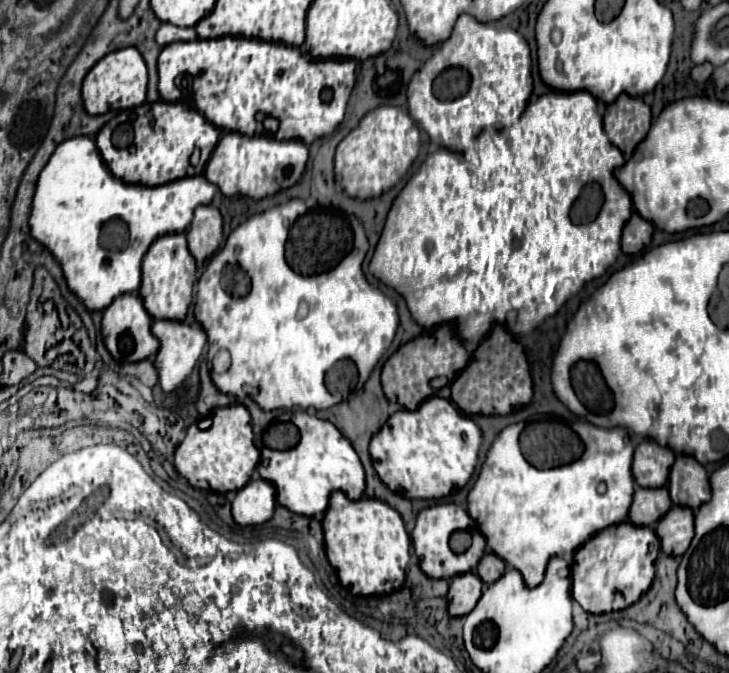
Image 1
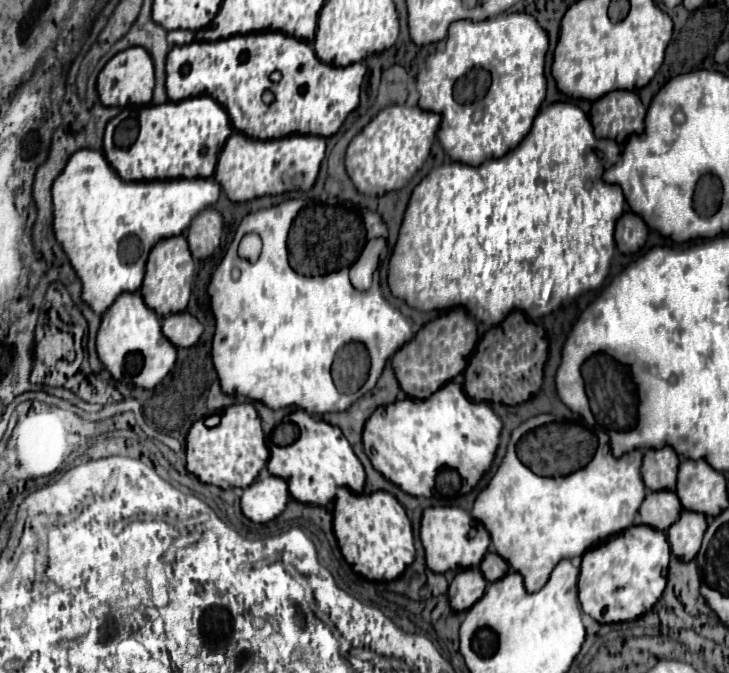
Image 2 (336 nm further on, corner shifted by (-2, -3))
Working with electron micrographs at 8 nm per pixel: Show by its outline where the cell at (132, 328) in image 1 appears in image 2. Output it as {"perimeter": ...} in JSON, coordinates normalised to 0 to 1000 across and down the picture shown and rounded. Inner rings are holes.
{"perimeter":[[[192,434],[165,437],[148,458],[148,464],[143,464],[132,514],[140,544],[162,568],[192,577],[211,577],[236,550],[241,538],[241,517],[222,496],[214,464],[209,464],[209,458],[198,452]]]}

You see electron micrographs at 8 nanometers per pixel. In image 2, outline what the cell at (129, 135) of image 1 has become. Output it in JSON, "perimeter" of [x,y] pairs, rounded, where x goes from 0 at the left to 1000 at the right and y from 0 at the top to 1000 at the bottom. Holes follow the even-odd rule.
{"perimeter":[[[266,143],[219,158],[181,158],[156,172],[143,199],[143,232],[156,253],[181,270],[230,264],[288,264],[299,229],[318,199],[313,169],[288,143]]]}

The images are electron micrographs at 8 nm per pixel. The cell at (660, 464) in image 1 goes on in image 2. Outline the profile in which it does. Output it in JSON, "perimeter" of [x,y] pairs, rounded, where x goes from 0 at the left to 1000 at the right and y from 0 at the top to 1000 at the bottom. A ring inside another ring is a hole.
{"perimeter":[[[911,663],[905,669],[886,669],[881,686],[881,713],[889,728],[925,728],[930,701],[930,675]]]}

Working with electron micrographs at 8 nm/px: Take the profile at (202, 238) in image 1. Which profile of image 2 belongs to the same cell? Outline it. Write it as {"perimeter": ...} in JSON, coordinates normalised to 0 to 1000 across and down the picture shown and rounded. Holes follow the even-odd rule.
{"perimeter":[[[283,309],[263,327],[258,339],[258,363],[266,386],[280,386],[291,380],[291,374],[302,366],[302,351],[305,351],[305,321],[294,309]]]}

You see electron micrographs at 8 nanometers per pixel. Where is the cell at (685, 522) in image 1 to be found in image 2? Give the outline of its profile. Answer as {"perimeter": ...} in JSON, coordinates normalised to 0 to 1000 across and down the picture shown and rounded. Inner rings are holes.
{"perimeter":[[[936,761],[933,773],[916,785],[916,805],[922,814],[922,823],[938,835],[949,832],[960,811],[968,790],[968,767],[960,767],[957,761]]]}

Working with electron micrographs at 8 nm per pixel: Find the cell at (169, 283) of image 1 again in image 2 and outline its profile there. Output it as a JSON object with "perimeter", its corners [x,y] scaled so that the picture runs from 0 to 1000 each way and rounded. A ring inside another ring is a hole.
{"perimeter":[[[236,351],[228,357],[219,357],[214,368],[209,368],[203,389],[200,389],[200,410],[195,422],[195,440],[198,449],[222,473],[233,467],[247,467],[255,461],[261,434],[263,434],[263,416],[266,416],[266,386],[258,371],[258,360],[252,351]]]}

